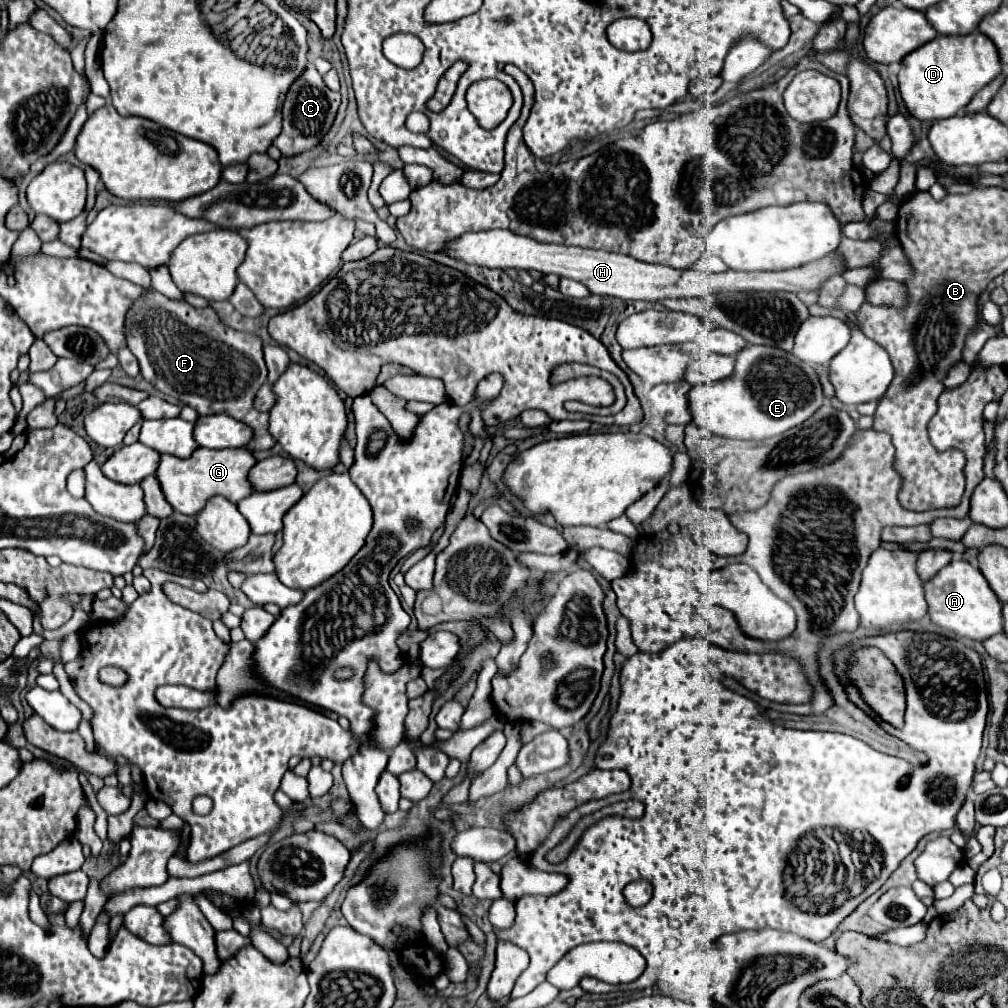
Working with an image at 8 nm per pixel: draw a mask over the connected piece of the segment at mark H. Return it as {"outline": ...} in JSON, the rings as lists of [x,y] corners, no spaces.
{"outline":[[[486,230],[486,232],[466,232],[458,238],[452,238],[444,244],[442,250],[446,256],[454,260],[462,260],[466,264],[476,264],[484,268],[524,268],[524,270],[538,270],[542,274],[558,274],[572,280],[582,282],[592,294],[606,294],[618,298],[632,298],[632,300],[664,300],[664,298],[706,298],[716,296],[722,292],[800,292],[800,290],[816,290],[820,284],[844,272],[844,264],[836,252],[830,256],[806,264],[802,268],[786,270],[786,272],[736,272],[726,270],[720,274],[704,274],[694,268],[678,270],[670,266],[656,266],[648,262],[634,260],[624,254],[604,252],[604,250],[586,250],[576,246],[560,246],[560,244],[542,244],[528,236],[514,234],[510,230]]]}

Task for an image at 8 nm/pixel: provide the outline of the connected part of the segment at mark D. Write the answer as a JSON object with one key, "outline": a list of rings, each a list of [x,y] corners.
{"outline":[[[980,30],[966,36],[936,36],[932,42],[906,54],[900,64],[900,96],[906,110],[918,120],[940,120],[962,112],[972,96],[1002,70],[996,46]]]}

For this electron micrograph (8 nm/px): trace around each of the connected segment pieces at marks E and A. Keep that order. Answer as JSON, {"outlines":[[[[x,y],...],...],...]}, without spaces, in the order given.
{"outlines":[[[[748,344],[736,356],[732,376],[692,386],[688,392],[692,424],[726,438],[766,440],[800,426],[824,402],[816,370],[790,352]]],[[[952,560],[944,566],[932,580],[924,584],[926,602],[928,602],[928,616],[934,624],[944,630],[954,632],[958,638],[970,640],[986,640],[998,632],[1002,632],[1002,604],[998,602],[996,594],[990,590],[982,572],[970,566],[964,560]]]]}

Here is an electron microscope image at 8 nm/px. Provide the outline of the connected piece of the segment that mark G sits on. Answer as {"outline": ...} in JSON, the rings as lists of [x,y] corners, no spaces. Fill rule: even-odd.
{"outline":[[[196,448],[196,452],[186,460],[174,458],[170,454],[162,454],[160,466],[156,470],[156,478],[158,478],[164,498],[168,500],[170,506],[182,514],[194,516],[202,510],[202,504],[206,504],[206,500],[214,494],[222,494],[230,502],[238,502],[238,500],[250,496],[252,486],[250,486],[246,474],[254,466],[254,462],[256,462],[256,458],[246,448],[238,448],[238,450]]]}

